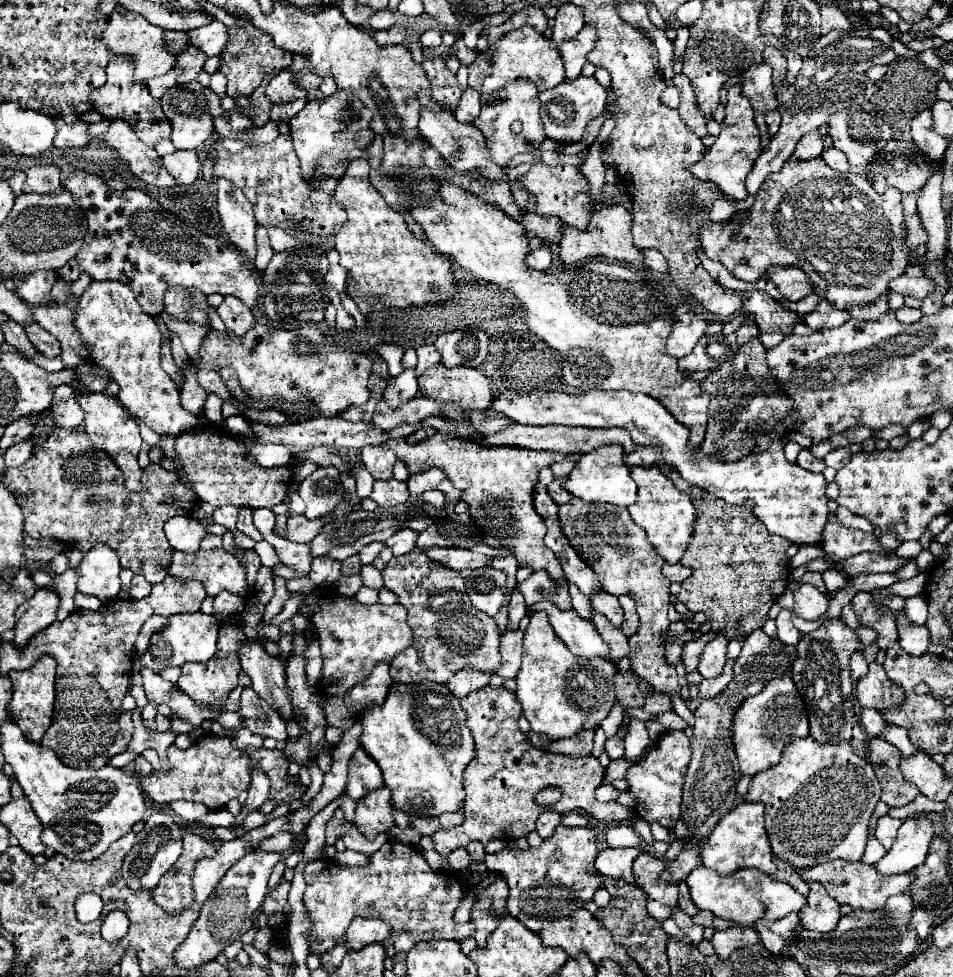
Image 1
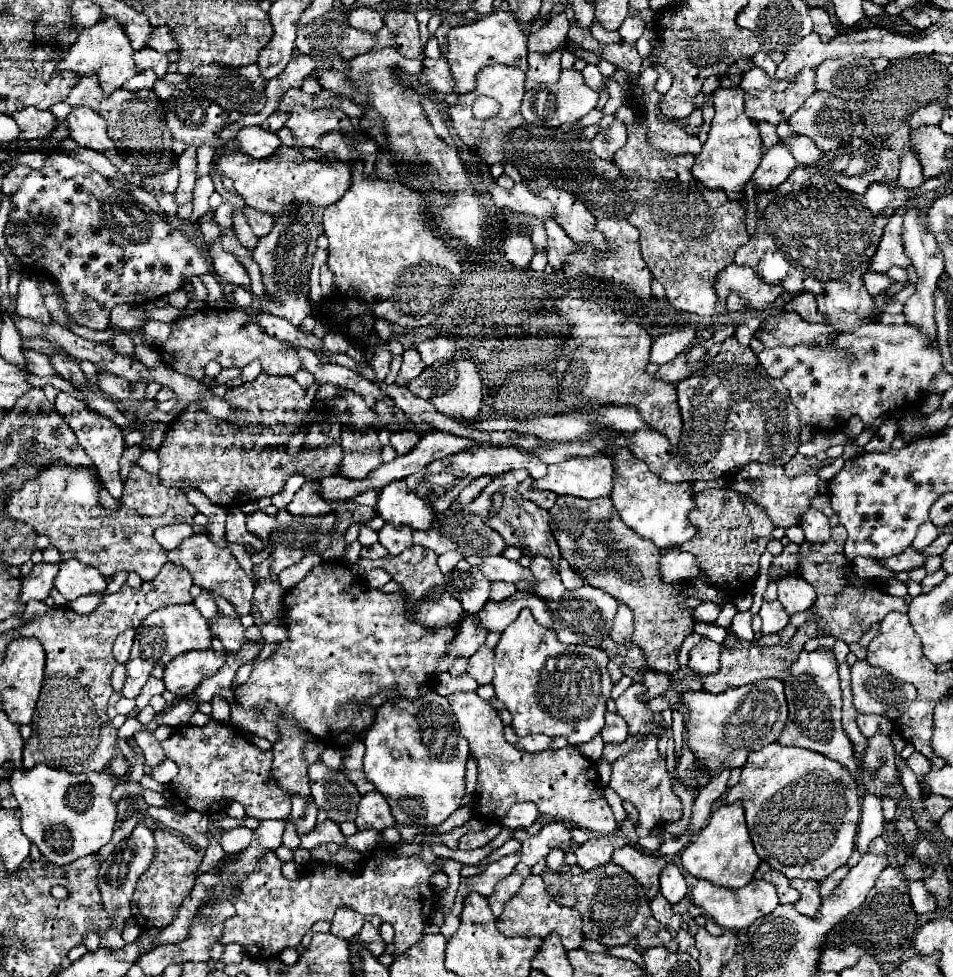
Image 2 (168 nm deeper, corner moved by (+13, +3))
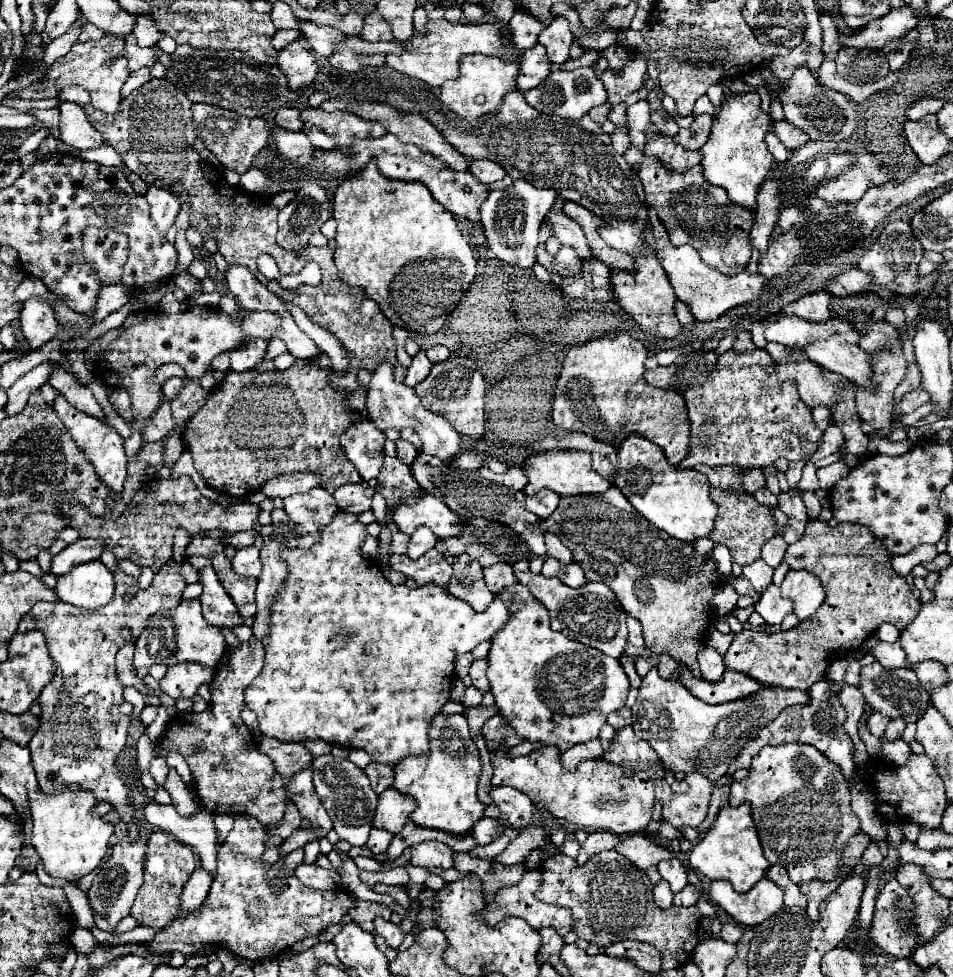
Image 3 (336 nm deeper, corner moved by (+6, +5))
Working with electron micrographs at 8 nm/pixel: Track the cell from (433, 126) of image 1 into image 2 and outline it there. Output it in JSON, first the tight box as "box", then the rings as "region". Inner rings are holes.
{"box":[479,175,555,221],"region":[[[491,175],[479,177],[479,179],[491,193],[491,199],[497,207],[509,207],[523,215],[533,215],[539,221],[545,221],[547,217],[551,217],[551,219],[555,217],[555,209],[551,207],[551,203],[543,197],[533,195],[525,183],[515,185],[513,189],[501,189],[499,185],[495,185],[495,179]]]}

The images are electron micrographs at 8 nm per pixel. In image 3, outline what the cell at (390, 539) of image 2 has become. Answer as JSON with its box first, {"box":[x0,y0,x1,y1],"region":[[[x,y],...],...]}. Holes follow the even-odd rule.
{"box":[406,525,438,559],"region":[[[420,525],[412,535],[410,535],[410,541],[408,541],[408,551],[406,555],[410,559],[418,559],[420,555],[424,555],[428,549],[432,549],[436,545],[438,537],[424,525]]]}

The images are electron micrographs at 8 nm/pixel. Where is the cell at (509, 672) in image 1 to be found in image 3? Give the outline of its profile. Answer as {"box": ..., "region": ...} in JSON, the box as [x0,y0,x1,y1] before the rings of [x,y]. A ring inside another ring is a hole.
{"box":[470,659,490,691],"region":[[[476,659],[470,667],[470,679],[474,681],[472,685],[478,687],[480,691],[488,691],[490,689],[490,681],[486,677],[486,671],[488,671],[488,661],[486,659]]]}

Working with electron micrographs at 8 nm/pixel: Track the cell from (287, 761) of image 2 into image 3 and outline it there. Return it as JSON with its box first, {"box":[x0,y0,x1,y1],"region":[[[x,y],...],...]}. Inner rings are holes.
{"box":[286,763,332,839],"region":[[[312,763],[294,773],[286,785],[286,791],[290,793],[292,797],[292,803],[298,807],[300,815],[304,819],[310,819],[314,829],[318,831],[318,839],[322,839],[330,829],[332,829],[332,821],[326,813],[326,809],[322,807],[316,791],[314,791],[314,785],[312,785]]]}

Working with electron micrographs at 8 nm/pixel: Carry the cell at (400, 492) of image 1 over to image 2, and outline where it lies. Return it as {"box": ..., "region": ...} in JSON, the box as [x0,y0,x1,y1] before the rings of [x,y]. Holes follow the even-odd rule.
{"box":[377,479,435,529],"region":[[[403,479],[389,483],[379,493],[377,511],[395,527],[409,525],[411,529],[429,529],[431,521],[435,521],[433,505],[409,489]]]}

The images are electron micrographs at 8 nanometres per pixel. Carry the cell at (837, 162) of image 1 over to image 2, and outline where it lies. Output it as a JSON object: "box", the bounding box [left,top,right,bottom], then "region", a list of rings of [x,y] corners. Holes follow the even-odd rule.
{"box":[781,133,823,165],"region":[[[793,133],[793,135],[785,137],[785,139],[781,139],[781,143],[791,149],[791,155],[795,157],[795,161],[799,165],[813,165],[823,157],[823,153],[815,147],[815,143],[809,137]]]}

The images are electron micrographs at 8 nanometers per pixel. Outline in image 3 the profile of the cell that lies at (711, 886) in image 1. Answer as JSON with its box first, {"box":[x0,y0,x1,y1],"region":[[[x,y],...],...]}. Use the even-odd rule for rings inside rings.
{"box":[710,879,784,925],"region":[[[760,879],[748,893],[736,893],[728,881],[710,883],[710,901],[718,903],[740,925],[758,925],[782,907],[784,891],[770,879]]]}

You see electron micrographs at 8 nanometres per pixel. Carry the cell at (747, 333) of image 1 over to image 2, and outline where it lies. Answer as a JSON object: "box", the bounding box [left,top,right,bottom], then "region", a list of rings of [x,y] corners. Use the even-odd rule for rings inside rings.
{"box":[735,323,757,347],"region":[[[743,323],[743,325],[737,327],[735,337],[739,339],[739,343],[743,347],[749,347],[749,341],[751,341],[751,337],[755,337],[755,331],[757,331],[757,325],[755,323]]]}

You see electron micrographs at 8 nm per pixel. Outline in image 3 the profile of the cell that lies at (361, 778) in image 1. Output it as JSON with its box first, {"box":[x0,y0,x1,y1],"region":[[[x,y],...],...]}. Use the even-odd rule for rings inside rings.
{"box":[364,761,394,795],"region":[[[372,761],[364,771],[366,771],[370,785],[372,785],[372,791],[376,795],[380,795],[384,789],[388,789],[394,781],[394,769],[390,765],[380,765],[380,763]]]}

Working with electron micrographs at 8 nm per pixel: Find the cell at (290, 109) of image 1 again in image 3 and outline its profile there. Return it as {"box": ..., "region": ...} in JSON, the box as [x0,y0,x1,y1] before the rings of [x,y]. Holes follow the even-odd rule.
{"box":[276,107,302,131],"region":[[[282,107],[278,113],[276,113],[276,125],[282,127],[282,129],[292,129],[292,131],[300,131],[302,129],[302,121],[300,121],[300,111],[298,109],[288,109],[288,107]]]}

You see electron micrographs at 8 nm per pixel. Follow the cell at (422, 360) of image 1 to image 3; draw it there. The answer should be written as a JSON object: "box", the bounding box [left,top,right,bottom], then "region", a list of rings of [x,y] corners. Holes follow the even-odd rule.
{"box":[404,351,432,387],"region":[[[418,351],[418,355],[412,357],[412,365],[408,367],[408,373],[406,373],[404,383],[406,383],[408,387],[416,387],[420,381],[424,381],[424,379],[428,377],[430,367],[432,367],[432,363],[428,361],[426,353],[424,353],[424,351]]]}

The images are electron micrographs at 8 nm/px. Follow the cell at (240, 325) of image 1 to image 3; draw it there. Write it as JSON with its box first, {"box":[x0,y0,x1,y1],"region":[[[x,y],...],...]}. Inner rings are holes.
{"box":[188,259,208,279],"region":[[[194,259],[192,263],[190,263],[190,267],[188,267],[188,273],[192,273],[196,279],[206,279],[208,277],[208,269],[206,269],[206,265],[204,265],[204,261],[202,259]]]}

